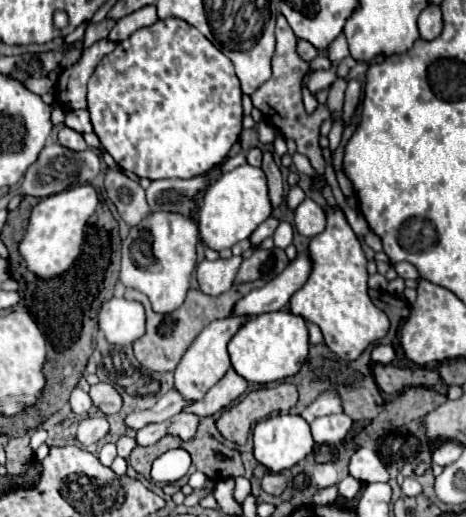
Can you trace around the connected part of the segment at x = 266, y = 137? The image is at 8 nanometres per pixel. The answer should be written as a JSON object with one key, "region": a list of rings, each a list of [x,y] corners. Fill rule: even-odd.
{"region":[[[266,120],[260,121],[256,126],[258,133],[259,133],[259,139],[263,145],[268,145],[272,143],[275,138],[275,131],[274,127]]]}

